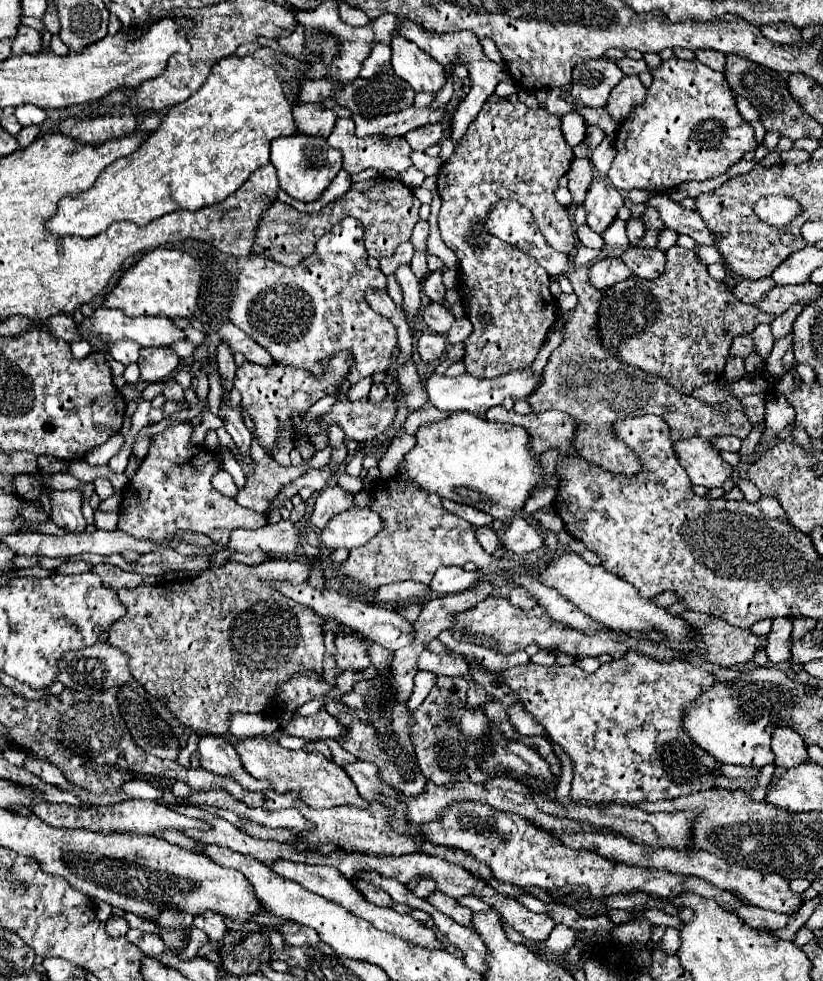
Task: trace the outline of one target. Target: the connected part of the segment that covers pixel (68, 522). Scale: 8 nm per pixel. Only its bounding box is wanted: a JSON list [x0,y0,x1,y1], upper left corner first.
[49,490,87,532]

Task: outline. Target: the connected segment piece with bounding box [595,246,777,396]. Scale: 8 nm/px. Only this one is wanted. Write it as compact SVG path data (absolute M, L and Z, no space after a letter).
M671 246L667 252L667 268L657 280L639 280L627 278L613 288L603 292L599 314L597 314L597 338L603 348L611 350L619 360L629 366L637 366L647 374L665 378L681 394L691 394L695 388L701 388L707 382L715 382L725 368L731 342L741 332L753 332L759 324L771 324L777 316L739 302L731 290L713 280L707 272L707 266L701 264L693 250L681 246Z

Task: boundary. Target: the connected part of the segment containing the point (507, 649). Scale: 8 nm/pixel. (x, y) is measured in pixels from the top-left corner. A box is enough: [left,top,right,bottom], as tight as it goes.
[453,596,627,658]

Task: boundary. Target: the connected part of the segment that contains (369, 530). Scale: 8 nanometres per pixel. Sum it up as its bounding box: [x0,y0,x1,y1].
[321,506,383,548]

